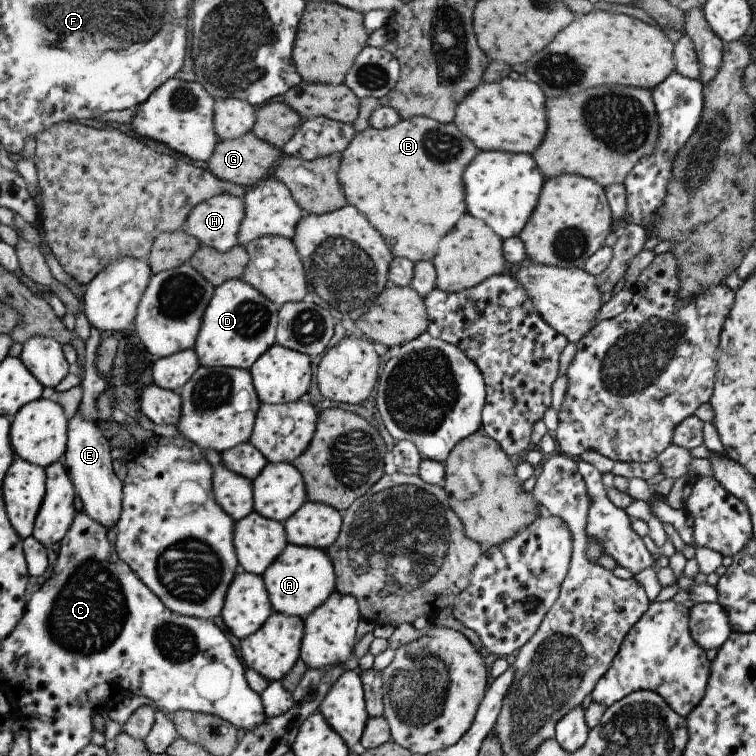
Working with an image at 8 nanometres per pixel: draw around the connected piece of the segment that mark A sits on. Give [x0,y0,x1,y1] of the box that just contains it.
[260,543,335,619]

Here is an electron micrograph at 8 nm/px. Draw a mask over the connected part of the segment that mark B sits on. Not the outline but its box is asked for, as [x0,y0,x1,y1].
[337,117,478,263]

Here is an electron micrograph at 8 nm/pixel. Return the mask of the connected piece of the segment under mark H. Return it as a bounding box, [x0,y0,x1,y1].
[181,193,243,253]

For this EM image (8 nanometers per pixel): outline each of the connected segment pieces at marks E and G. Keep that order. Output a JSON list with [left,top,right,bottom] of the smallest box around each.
[[62,413,122,528],[204,131,281,188]]

